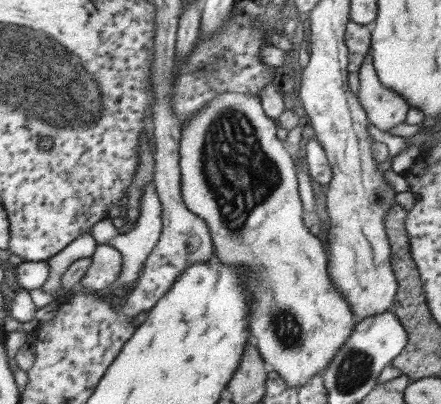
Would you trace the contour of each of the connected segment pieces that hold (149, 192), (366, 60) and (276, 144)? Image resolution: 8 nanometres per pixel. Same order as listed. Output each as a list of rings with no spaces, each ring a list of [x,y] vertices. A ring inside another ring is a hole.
[[[149,182],[149,184],[145,186],[145,190],[143,190],[145,191],[145,194],[143,194],[143,202],[141,202],[141,216],[139,216],[136,225],[130,232],[119,232],[117,226],[111,221],[111,218],[105,219],[99,225],[94,227],[92,234],[98,245],[107,244],[108,246],[116,248],[116,250],[119,250],[121,254],[123,254],[123,272],[121,272],[119,280],[116,280],[112,285],[111,288],[113,289],[121,289],[123,284],[129,284],[130,287],[132,284],[133,289],[135,288],[135,284],[137,284],[139,276],[142,274],[142,270],[144,269],[148,257],[151,255],[154,248],[157,247],[159,240],[161,239],[164,229],[164,220],[162,217],[162,202],[160,201],[155,185],[155,182]]]
[[[365,52],[359,64],[358,81],[356,94],[369,118],[368,122],[377,130],[386,133],[404,122],[409,106],[399,94],[379,82],[369,52]]]
[[[223,92],[219,94],[205,110],[201,110],[199,114],[195,114],[189,122],[182,124],[181,128],[181,148],[179,148],[181,180],[183,181],[183,199],[187,203],[187,207],[207,221],[210,232],[212,233],[212,240],[214,243],[215,253],[224,264],[230,266],[240,266],[242,270],[247,270],[245,275],[245,283],[248,284],[250,292],[256,292],[254,297],[253,312],[251,312],[251,334],[257,338],[257,348],[262,354],[264,362],[270,367],[269,370],[279,372],[283,376],[283,380],[293,386],[293,388],[303,388],[315,374],[321,374],[331,364],[335,354],[339,348],[343,347],[347,338],[353,332],[355,326],[355,316],[351,312],[350,304],[347,303],[346,298],[342,296],[338,288],[335,288],[330,274],[327,274],[327,256],[323,252],[321,242],[307,232],[308,221],[305,219],[303,212],[303,204],[301,204],[301,196],[299,196],[299,182],[297,182],[297,170],[293,164],[294,152],[286,146],[286,141],[279,139],[277,135],[279,124],[278,121],[273,120],[270,116],[265,114],[263,104],[259,96],[251,96],[251,94],[241,94],[241,92]]]

